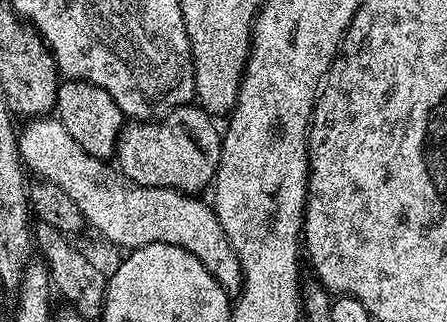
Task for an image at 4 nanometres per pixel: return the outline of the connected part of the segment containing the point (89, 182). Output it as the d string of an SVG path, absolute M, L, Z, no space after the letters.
M35 117L27 128L21 131L18 140L20 157L26 170L40 180L47 180L65 189L69 197L81 209L84 220L91 223L111 243L119 247L134 249L150 243L172 243L197 257L219 284L227 290L228 296L238 296L243 288L241 265L233 245L217 221L214 206L191 193L165 189L164 187L142 187L132 179L126 179L118 169L110 171L102 159L93 157L69 137L65 125L57 117Z

